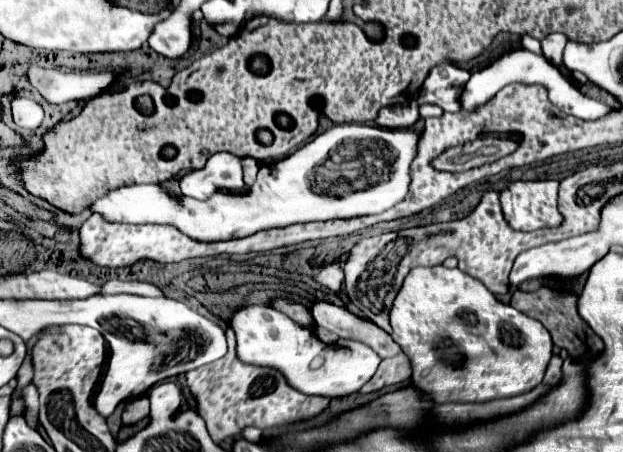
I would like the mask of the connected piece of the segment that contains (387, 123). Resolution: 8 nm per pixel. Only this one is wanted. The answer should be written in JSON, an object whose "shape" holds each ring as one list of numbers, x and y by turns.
{"shape":[[410,101,404,105,392,105,392,107,382,107,376,123,380,127,388,127,388,129,410,129,418,119,418,101]]}

